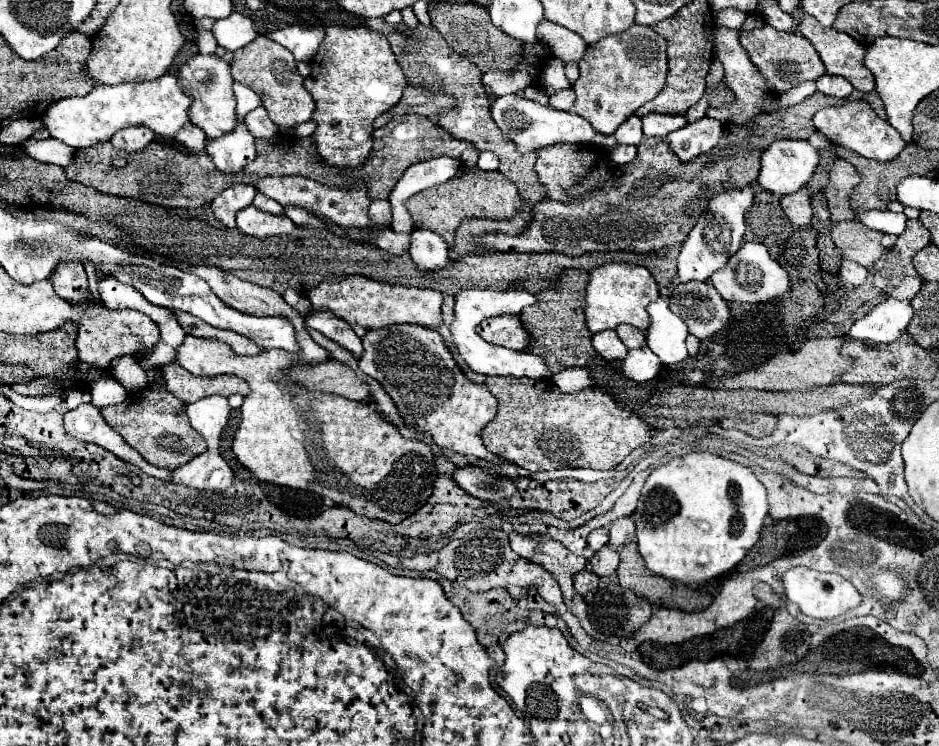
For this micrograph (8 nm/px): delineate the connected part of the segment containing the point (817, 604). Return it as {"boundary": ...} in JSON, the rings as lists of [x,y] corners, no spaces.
{"boundary":[[[802,566],[790,568],[784,574],[784,588],[786,588],[786,598],[790,602],[798,604],[802,614],[812,616],[812,618],[820,618],[820,620],[838,618],[862,602],[862,596],[854,588],[854,584],[848,584],[848,580],[842,578],[840,574],[818,572],[818,570],[810,570],[810,568],[802,568]]]}

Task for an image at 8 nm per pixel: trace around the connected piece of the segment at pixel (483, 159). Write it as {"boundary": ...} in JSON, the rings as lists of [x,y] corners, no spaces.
{"boundary":[[[480,152],[476,166],[480,170],[486,170],[486,172],[488,170],[498,170],[498,156],[494,152]]]}

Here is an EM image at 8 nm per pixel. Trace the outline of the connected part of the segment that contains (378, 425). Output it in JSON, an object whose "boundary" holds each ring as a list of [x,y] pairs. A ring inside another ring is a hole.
{"boundary":[[[186,336],[176,352],[176,360],[196,376],[236,374],[250,384],[252,392],[240,408],[242,422],[236,430],[232,450],[256,480],[310,490],[356,514],[390,524],[400,524],[430,498],[436,478],[430,446],[402,438],[366,402],[308,392],[290,382],[282,372],[294,366],[294,358],[284,350],[238,356],[228,344]]]}

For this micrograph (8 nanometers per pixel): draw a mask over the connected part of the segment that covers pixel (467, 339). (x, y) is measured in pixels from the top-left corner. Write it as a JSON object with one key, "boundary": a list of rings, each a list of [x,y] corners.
{"boundary":[[[460,290],[456,294],[456,306],[454,306],[454,324],[452,324],[452,336],[454,344],[464,358],[464,362],[478,374],[484,376],[514,376],[514,378],[532,378],[532,380],[542,380],[542,378],[552,378],[552,372],[544,364],[544,360],[532,352],[516,352],[508,348],[498,348],[488,344],[476,334],[476,326],[480,320],[488,316],[500,316],[500,314],[516,314],[522,308],[534,304],[538,296],[524,292],[524,290],[514,290],[514,292],[492,292],[492,290]]]}

